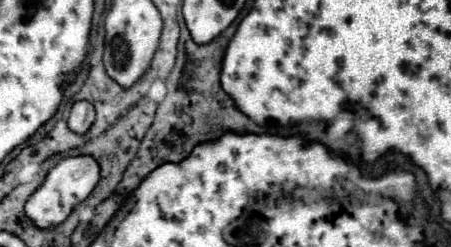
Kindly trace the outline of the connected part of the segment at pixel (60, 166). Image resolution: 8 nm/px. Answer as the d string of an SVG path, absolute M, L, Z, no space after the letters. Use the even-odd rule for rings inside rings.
M69 156L69 158L61 158L47 172L43 184L29 196L29 200L25 204L27 216L39 228L51 228L55 224L61 224L71 214L71 210L91 194L91 190L99 182L99 172L101 172L101 168L99 168L99 164L97 164L97 160L93 156Z

